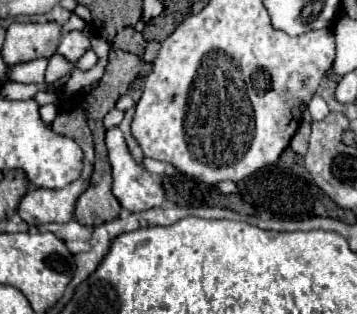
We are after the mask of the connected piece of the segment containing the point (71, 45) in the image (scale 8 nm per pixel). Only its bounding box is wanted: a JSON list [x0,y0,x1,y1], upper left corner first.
[58,31,90,63]

